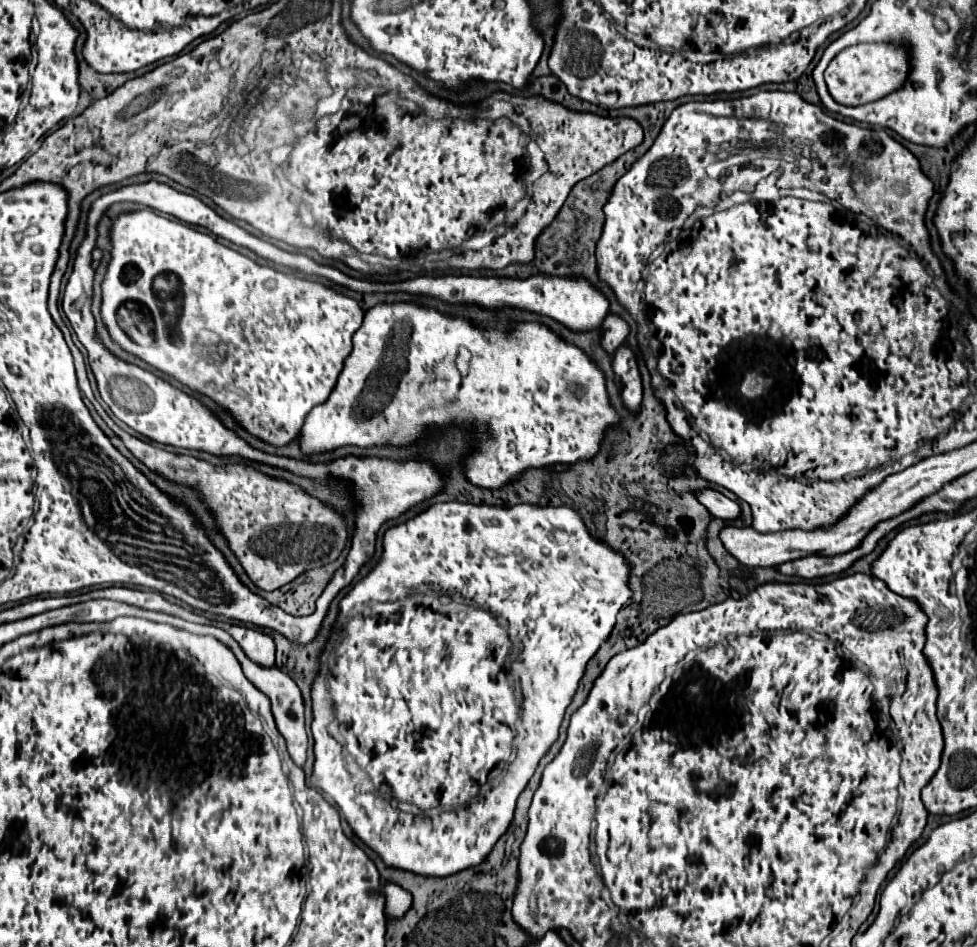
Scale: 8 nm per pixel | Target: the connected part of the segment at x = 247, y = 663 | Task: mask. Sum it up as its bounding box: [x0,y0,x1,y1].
[214,627,308,765]

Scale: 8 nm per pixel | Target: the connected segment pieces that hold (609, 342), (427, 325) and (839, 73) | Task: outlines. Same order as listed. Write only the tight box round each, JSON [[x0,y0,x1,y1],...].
[[602,313,630,353],[298,301,620,489],[824,43,910,105]]

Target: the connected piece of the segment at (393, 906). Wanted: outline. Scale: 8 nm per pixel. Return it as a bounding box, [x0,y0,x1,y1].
[384,885,410,917]

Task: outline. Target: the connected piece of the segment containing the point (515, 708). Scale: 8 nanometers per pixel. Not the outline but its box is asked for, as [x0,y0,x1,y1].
[310,501,632,877]

